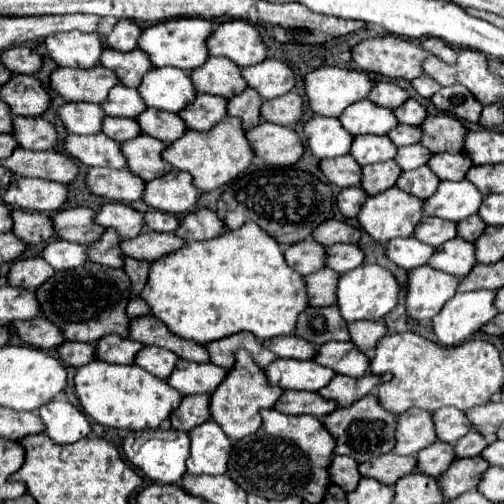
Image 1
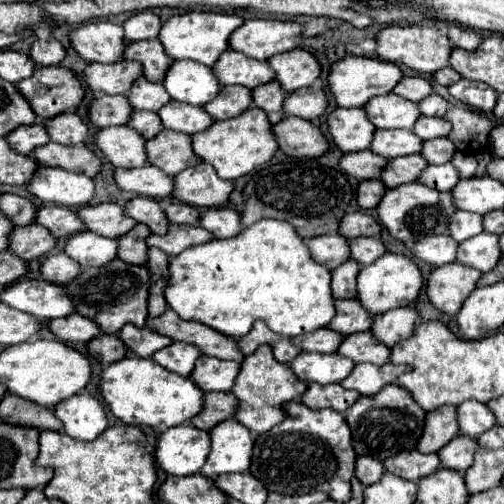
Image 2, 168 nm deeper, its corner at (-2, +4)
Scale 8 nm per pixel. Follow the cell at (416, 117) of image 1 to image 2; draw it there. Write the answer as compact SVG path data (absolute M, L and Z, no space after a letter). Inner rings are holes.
M429 95L423 101L419 101L419 109L423 115L439 115L443 117L447 113L449 103L441 95Z

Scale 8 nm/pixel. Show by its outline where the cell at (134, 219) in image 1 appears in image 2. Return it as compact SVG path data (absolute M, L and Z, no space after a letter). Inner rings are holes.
M135 197L127 203L125 207L127 215L133 217L139 223L145 223L153 233L163 235L169 229L169 221L167 215L163 213L161 205L157 199L149 199L149 197Z

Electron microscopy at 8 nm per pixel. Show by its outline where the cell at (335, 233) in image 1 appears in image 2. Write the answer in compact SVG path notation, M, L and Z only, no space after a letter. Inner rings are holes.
M355 211L355 213L347 213L341 219L339 225L339 233L347 239L355 239L355 237L379 237L381 233L381 225L365 211Z

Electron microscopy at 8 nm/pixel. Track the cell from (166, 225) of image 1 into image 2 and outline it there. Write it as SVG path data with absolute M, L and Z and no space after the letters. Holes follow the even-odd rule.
M173 203L165 209L171 223L183 223L183 225L199 225L199 209L185 205L185 203Z

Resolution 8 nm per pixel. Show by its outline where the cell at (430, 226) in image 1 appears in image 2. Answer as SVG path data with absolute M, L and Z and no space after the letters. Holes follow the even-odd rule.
M459 211L451 217L449 223L449 235L455 241L465 241L471 239L475 235L479 235L483 231L483 215L479 213L467 213L467 211Z

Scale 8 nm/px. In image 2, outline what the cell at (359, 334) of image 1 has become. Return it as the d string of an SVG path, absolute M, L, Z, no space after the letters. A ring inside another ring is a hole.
M403 307L403 309L395 309L395 311L387 311L381 315L375 315L375 323L371 327L371 331L375 333L375 337L385 343L385 345L397 345L399 341L411 337L411 333L415 331L419 313L413 307Z

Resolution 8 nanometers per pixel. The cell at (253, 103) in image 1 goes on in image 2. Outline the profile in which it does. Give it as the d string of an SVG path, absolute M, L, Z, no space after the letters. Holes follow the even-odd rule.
M271 81L267 85L259 85L255 91L253 91L253 105L255 107L261 107L269 121L277 123L285 117L283 113L283 97L285 97L285 89L279 85L279 81Z

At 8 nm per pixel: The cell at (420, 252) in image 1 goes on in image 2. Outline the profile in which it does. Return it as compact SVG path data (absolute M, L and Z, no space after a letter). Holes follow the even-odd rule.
M427 235L425 239L421 239L413 245L413 253L419 259L439 267L439 265L447 265L447 263L455 261L457 247L459 247L459 243L449 235Z

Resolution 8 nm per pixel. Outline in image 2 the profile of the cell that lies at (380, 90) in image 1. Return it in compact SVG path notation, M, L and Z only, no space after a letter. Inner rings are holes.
M403 77L401 83L393 89L393 93L401 95L401 97L407 97L409 101L417 103L423 97L433 93L433 85L431 85L431 81L427 81L423 77Z

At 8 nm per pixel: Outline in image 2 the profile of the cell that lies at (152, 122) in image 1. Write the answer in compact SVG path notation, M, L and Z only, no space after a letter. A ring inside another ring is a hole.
M177 101L167 103L159 111L159 117L161 117L161 121L167 129L189 133L189 135L195 135L203 129L209 129L215 123L215 119L203 107L183 105L183 103L177 103ZM185 129L199 129L199 131L185 131Z

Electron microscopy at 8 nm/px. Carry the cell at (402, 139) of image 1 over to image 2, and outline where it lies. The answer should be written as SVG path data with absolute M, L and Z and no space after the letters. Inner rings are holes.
M421 117L413 131L421 137L421 139L437 139L437 137L447 137L451 131L451 123L443 117Z

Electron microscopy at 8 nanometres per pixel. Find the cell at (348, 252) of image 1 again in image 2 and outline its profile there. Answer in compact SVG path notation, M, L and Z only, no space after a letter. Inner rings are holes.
M357 237L351 239L351 259L355 259L359 265L371 265L375 259L379 259L385 253L385 245L379 237Z

